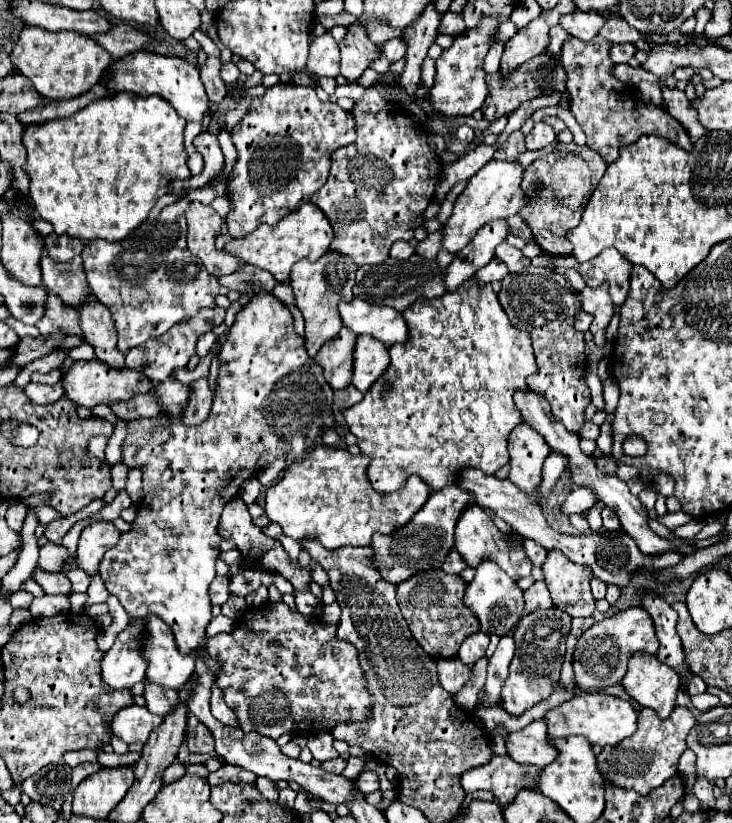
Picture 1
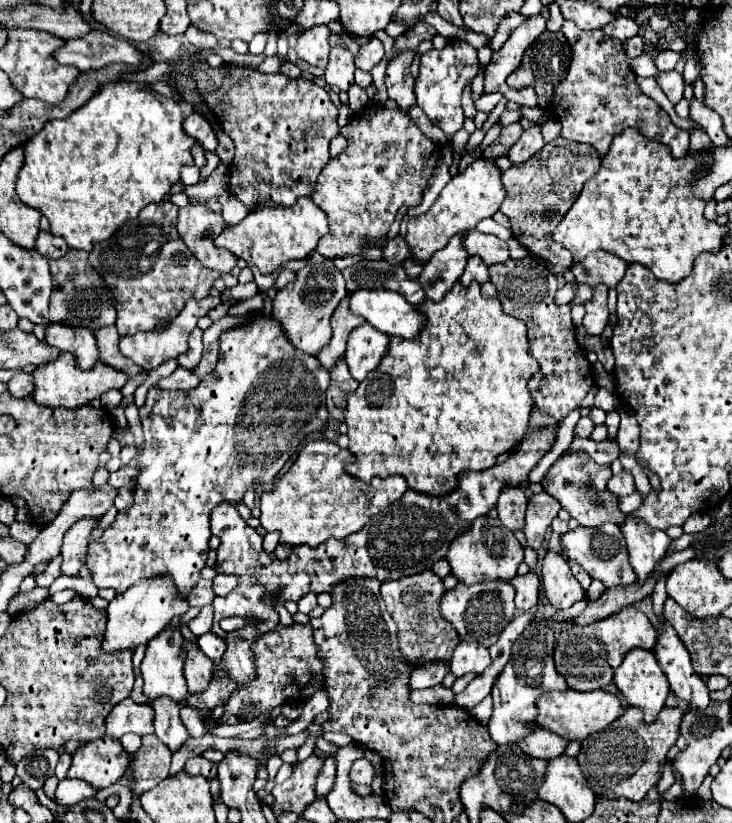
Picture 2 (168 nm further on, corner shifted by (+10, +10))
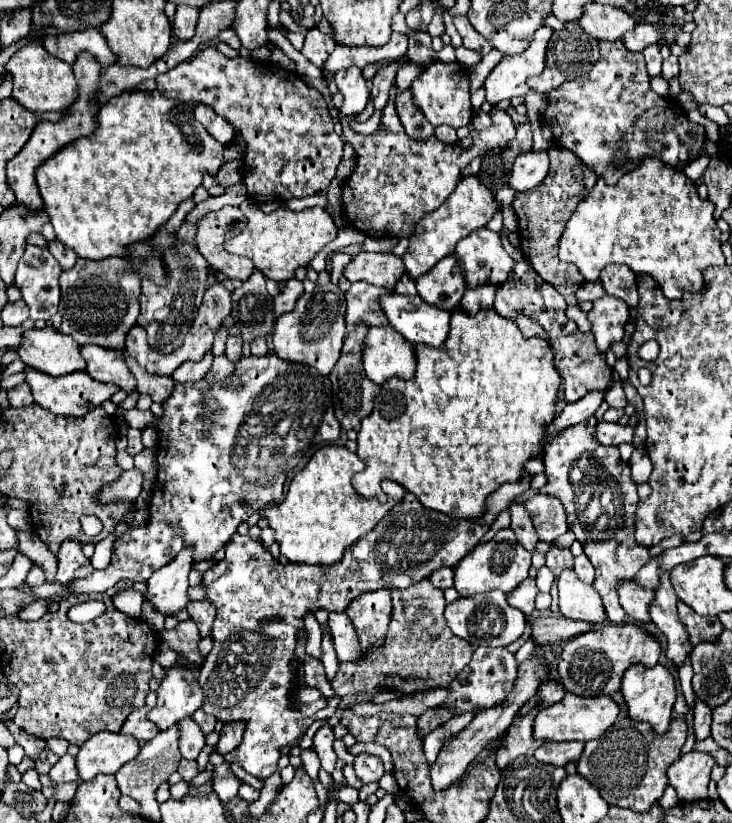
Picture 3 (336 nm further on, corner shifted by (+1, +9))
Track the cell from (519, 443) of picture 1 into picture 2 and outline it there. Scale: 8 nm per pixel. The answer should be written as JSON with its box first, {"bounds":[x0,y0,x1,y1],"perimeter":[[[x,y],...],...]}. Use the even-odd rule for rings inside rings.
{"bounds":[497,485,527,529],"perimeter":[[[505,485],[501,489],[499,501],[497,501],[497,511],[499,511],[499,521],[511,529],[523,529],[525,525],[525,509],[527,509],[527,493],[521,485]]]}

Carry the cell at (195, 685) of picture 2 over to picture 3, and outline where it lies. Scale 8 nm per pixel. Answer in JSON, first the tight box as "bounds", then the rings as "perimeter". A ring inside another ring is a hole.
{"bounds":[161,618,202,664],"perimeter":[[[192,618],[184,620],[184,622],[178,622],[178,626],[172,630],[161,631],[166,644],[176,650],[176,652],[184,652],[188,656],[190,662],[196,662],[196,664],[202,664],[202,656],[196,652],[196,646],[200,642],[200,636],[198,636],[198,628],[196,628],[196,622]]]}

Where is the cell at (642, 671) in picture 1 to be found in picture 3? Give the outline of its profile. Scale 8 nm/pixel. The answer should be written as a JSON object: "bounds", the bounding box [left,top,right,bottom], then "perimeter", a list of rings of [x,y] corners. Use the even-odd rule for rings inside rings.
{"bounds":[620,664,676,734],"perimeter":[[[636,664],[634,668],[624,672],[620,692],[624,696],[628,716],[632,720],[650,724],[656,734],[664,734],[668,730],[670,720],[672,720],[672,706],[676,700],[676,684],[668,668],[664,668],[662,664],[656,664],[654,668],[644,668],[642,664]]]}

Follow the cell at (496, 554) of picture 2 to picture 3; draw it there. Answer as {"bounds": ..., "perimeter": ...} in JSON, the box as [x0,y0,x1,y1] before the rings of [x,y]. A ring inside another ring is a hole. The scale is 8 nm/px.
{"bounds":[454,528,532,598],"perimeter":[[[510,528],[500,530],[490,542],[480,544],[470,554],[466,554],[454,572],[454,588],[462,598],[470,598],[476,594],[486,594],[490,590],[502,590],[504,594],[512,592],[522,580],[528,578],[532,554],[522,548]]]}

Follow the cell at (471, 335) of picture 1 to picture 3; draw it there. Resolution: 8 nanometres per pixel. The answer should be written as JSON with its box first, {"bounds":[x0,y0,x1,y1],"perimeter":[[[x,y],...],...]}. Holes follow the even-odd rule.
{"bounds":[352,308,562,520],"perimeter":[[[456,308],[452,312],[450,334],[448,334],[446,342],[440,348],[418,344],[416,346],[416,360],[418,360],[416,376],[412,380],[406,380],[406,382],[400,380],[400,378],[386,380],[382,384],[382,392],[380,392],[378,400],[374,402],[374,412],[362,422],[362,428],[358,432],[358,452],[356,454],[366,464],[366,470],[354,474],[352,486],[360,496],[374,498],[374,494],[378,492],[382,480],[394,480],[400,486],[404,486],[406,492],[412,492],[420,500],[420,504],[430,508],[430,510],[438,510],[438,512],[442,512],[450,518],[458,518],[458,520],[478,520],[486,512],[486,498],[492,492],[496,492],[504,482],[518,482],[524,474],[524,462],[544,456],[542,438],[546,434],[546,426],[556,416],[556,400],[558,400],[558,392],[560,392],[560,386],[562,386],[560,374],[554,368],[552,348],[542,338],[526,338],[518,330],[514,320],[502,318],[494,310],[482,310],[476,316],[468,316],[460,308]]]}

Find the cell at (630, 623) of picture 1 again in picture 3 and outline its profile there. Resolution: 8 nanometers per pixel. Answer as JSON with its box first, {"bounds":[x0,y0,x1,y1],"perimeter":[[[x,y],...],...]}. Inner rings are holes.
{"bounds":[558,624,662,696],"perimeter":[[[602,624],[602,628],[590,628],[590,632],[572,638],[560,654],[558,674],[562,686],[578,696],[610,696],[618,692],[622,674],[632,666],[642,662],[646,668],[658,664],[662,648],[658,640],[648,636],[636,624]]]}

